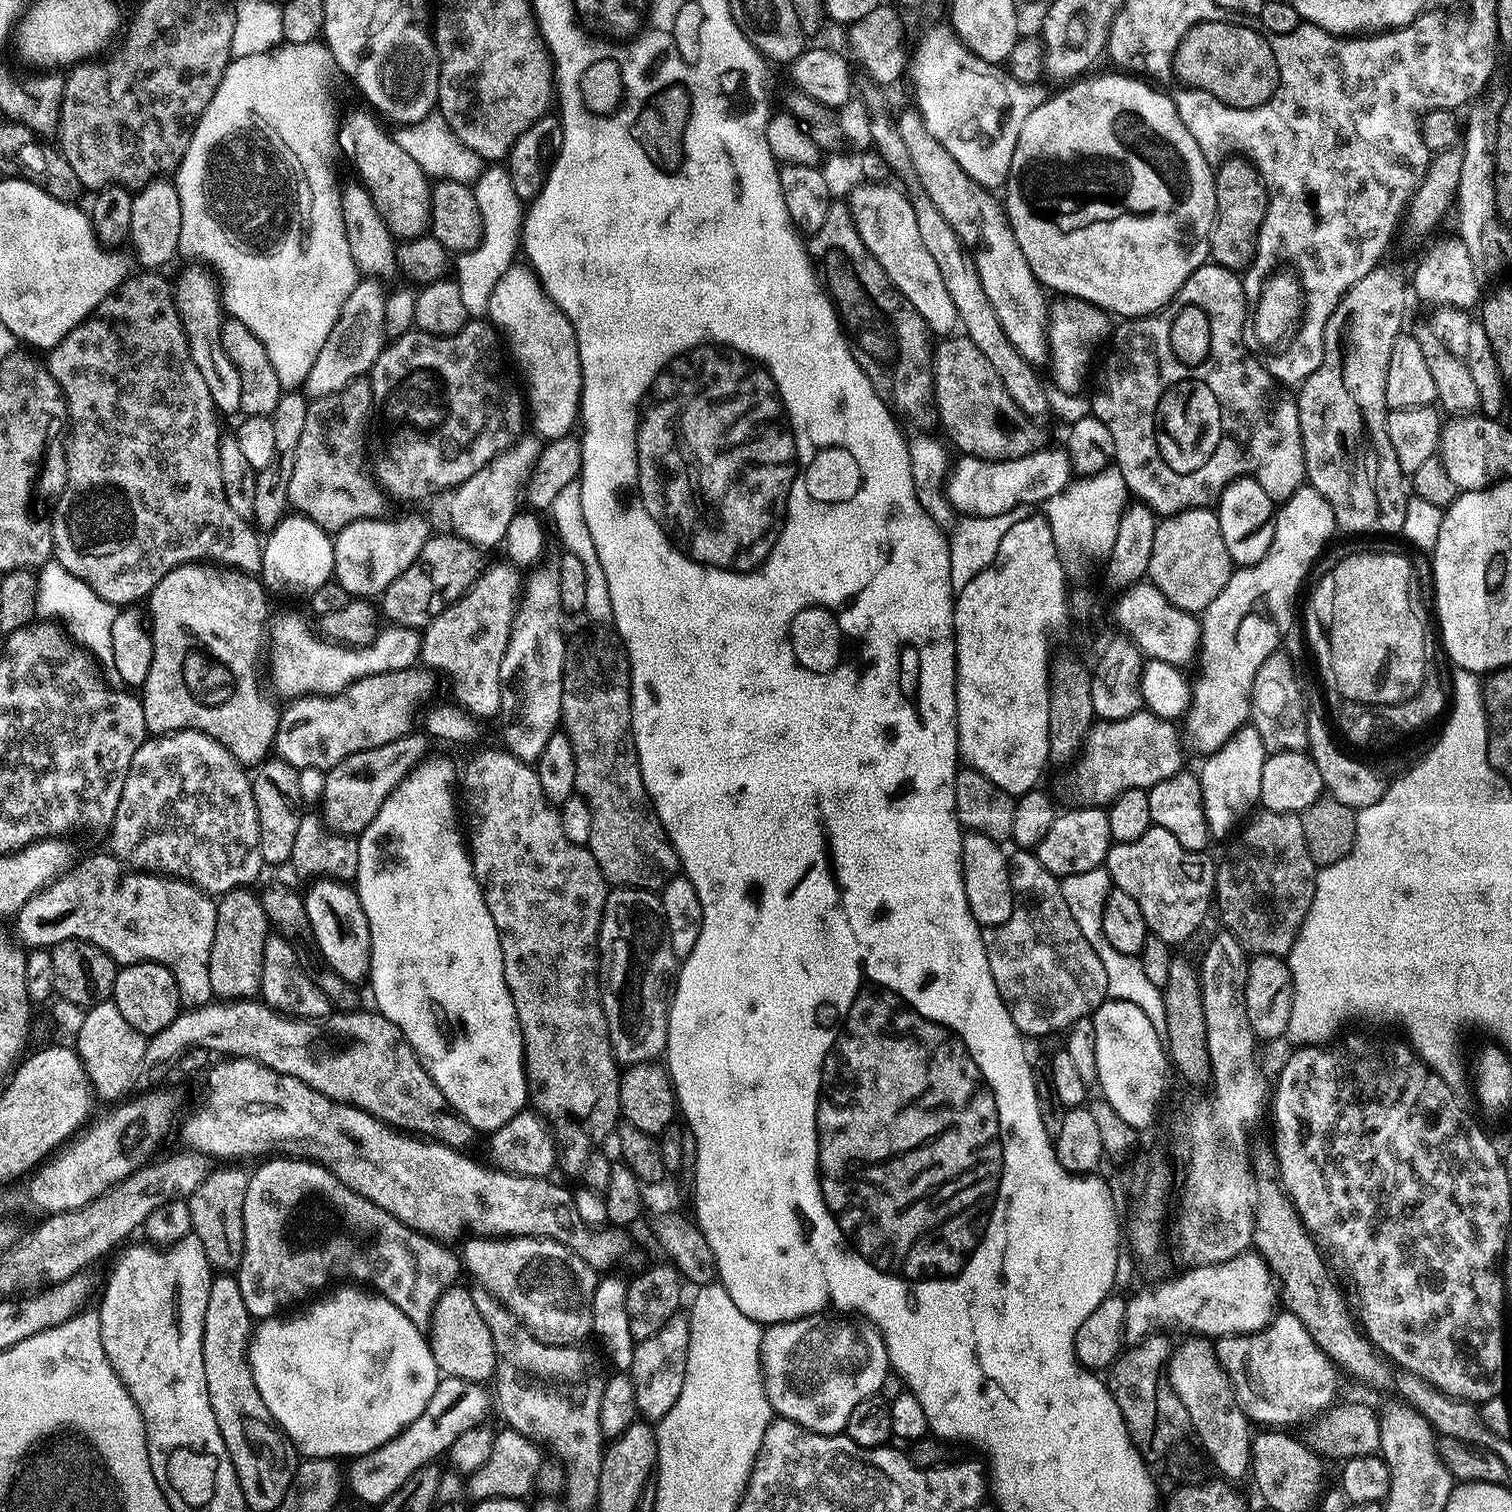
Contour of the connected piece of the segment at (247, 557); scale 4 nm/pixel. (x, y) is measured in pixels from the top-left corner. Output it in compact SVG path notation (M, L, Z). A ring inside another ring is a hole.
M140 270L137 273L137 276L135 273L122 281L77 328L70 330L66 338L58 342L58 346L51 348L46 356L50 374L54 374L58 386L64 392L64 401L68 403L70 428L72 424L72 441L68 444L68 489L61 494L56 509L53 510L52 516L50 515L54 559L63 568L70 570L74 578L86 582L86 586L90 586L94 594L117 606L132 606L151 596L154 586L158 586L158 582L162 582L162 578L170 574L170 570L183 564L215 562L220 566L239 568L241 572L249 574L261 571L262 540L261 537L256 537L257 529L249 521L234 514L234 510L230 510L230 502L226 502L222 473L218 471L221 417L216 411L216 403L210 398L210 390L206 390L206 381L202 379L202 374L198 374L198 366L194 366L184 323L181 322L176 309L173 285L166 277L160 276L164 274L159 271Z

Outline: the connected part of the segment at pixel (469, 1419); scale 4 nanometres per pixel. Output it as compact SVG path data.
M453 1376L441 1379L440 1385L434 1390L434 1398L426 1402L426 1410L406 1426L390 1442L378 1446L378 1450L370 1450L366 1454L355 1457L346 1468L346 1484L356 1491L360 1500L379 1506L397 1492L424 1464L430 1464L447 1453L448 1447L458 1438L458 1434L466 1434L466 1430L474 1430L485 1423L490 1408L490 1392L484 1384L475 1384L469 1380L459 1380Z

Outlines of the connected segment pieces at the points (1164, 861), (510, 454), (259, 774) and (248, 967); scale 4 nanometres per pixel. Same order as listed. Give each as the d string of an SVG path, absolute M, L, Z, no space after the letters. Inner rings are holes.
M1153 826L1134 842L1113 843L1103 867L1108 870L1115 891L1130 894L1130 898L1138 902L1138 910L1142 910L1142 918L1146 918L1149 933L1162 938L1162 942L1170 946L1177 946L1176 944L1186 943L1203 926L1204 919L1208 916L1208 908L1210 912L1213 907L1218 864L1208 855L1207 851L1186 850L1186 846L1182 846L1182 842L1178 842L1178 838L1170 834L1170 830Z
M524 434L512 447L499 452L482 470L478 470L466 482L451 489L448 500L448 516L452 519L455 535L470 541L482 550L503 545L510 520L521 507L520 500L528 479L540 458L542 444L535 435Z
M269 758L255 769L251 777L254 803L257 807L258 834L261 858L265 865L287 865L293 853L294 838L298 835L298 822L302 815L304 800L300 797L301 773L290 762Z
M247 887L230 889L215 901L216 925L214 942L210 946L210 986L213 997L221 1001L246 1000L260 991L262 958L270 925L262 910L259 895Z

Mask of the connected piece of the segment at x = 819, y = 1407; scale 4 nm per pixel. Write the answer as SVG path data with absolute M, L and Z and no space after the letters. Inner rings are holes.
M821 1314L819 1316L807 1316L801 1320L791 1320L785 1324L767 1325L760 1337L760 1373L764 1375L766 1398L770 1402L773 1413L779 1419L794 1422L808 1432L817 1432L823 1436L834 1436L843 1433L846 1422L850 1422L850 1414L854 1411L854 1406L858 1406L858 1402L877 1395L879 1387L882 1386L883 1379L890 1373L890 1365L884 1339L880 1337L880 1332L873 1324L868 1323L863 1318L841 1318L836 1314Z

